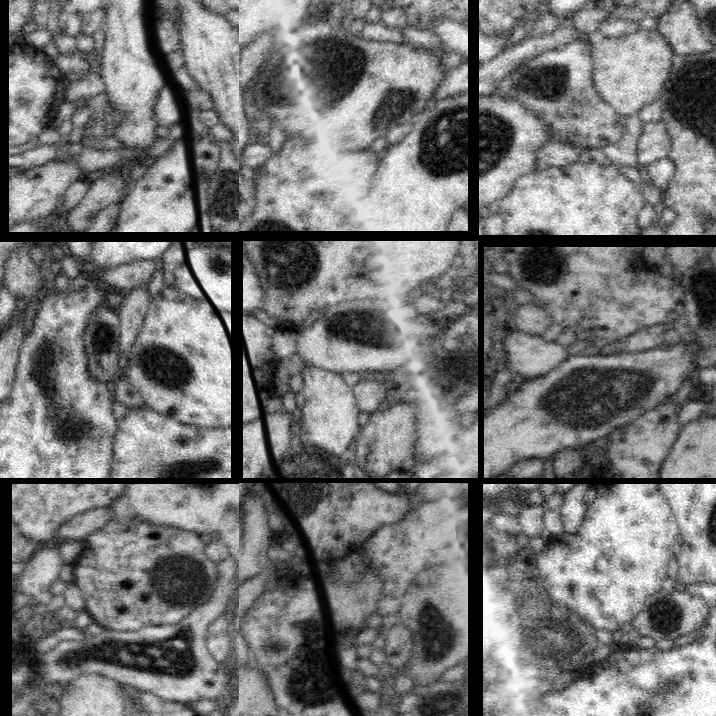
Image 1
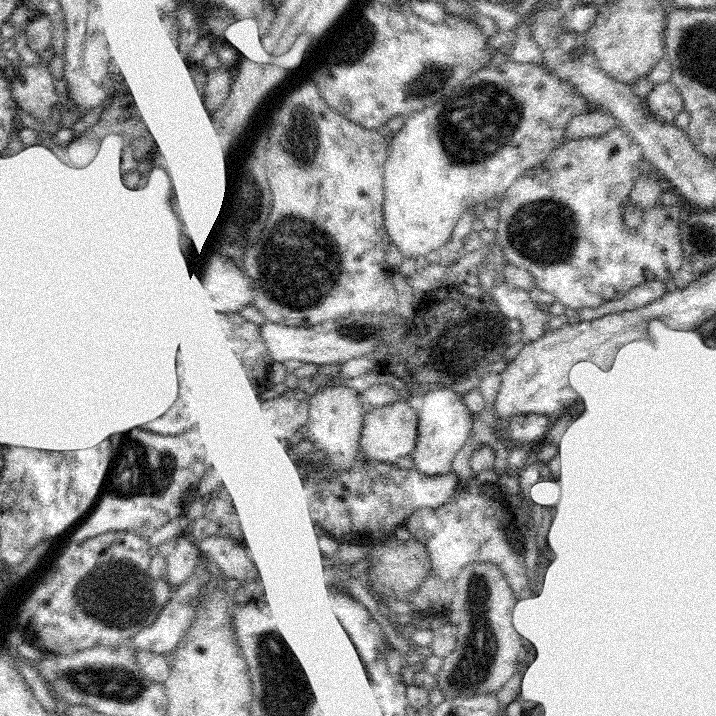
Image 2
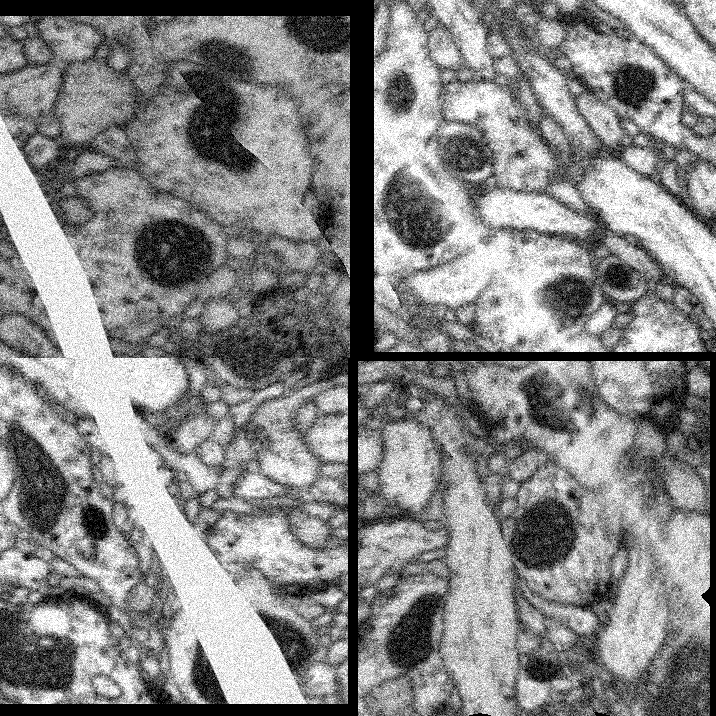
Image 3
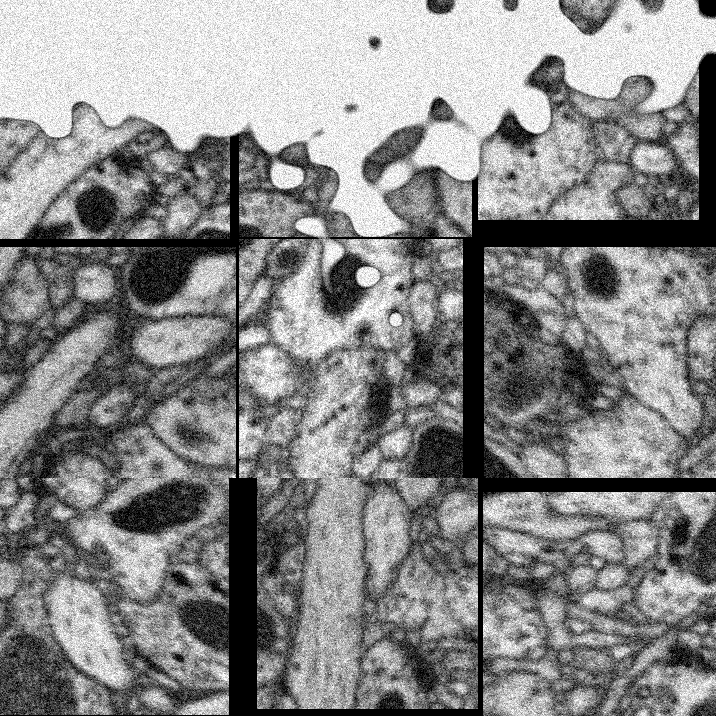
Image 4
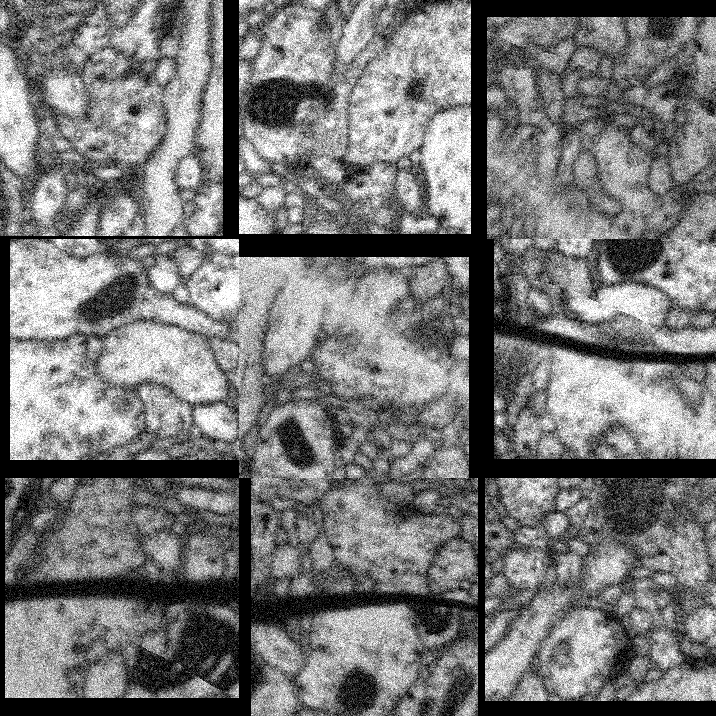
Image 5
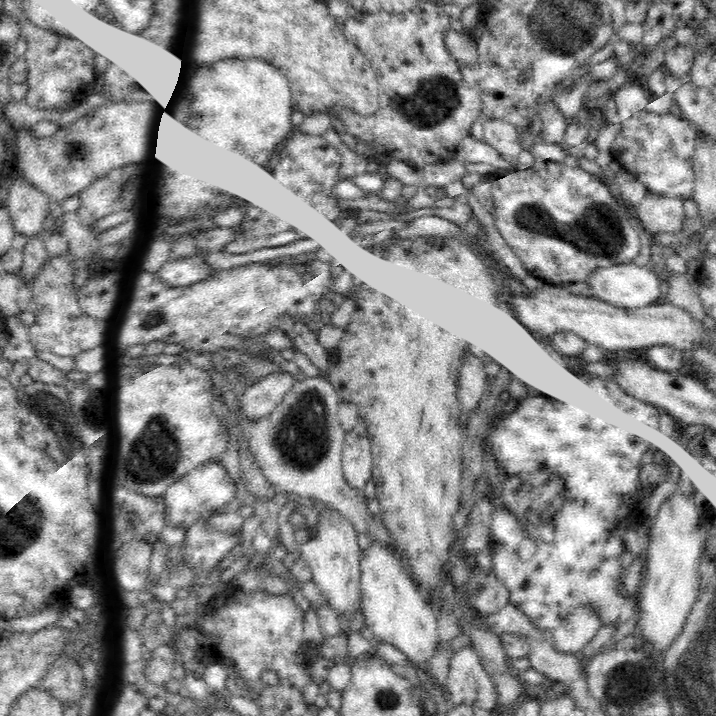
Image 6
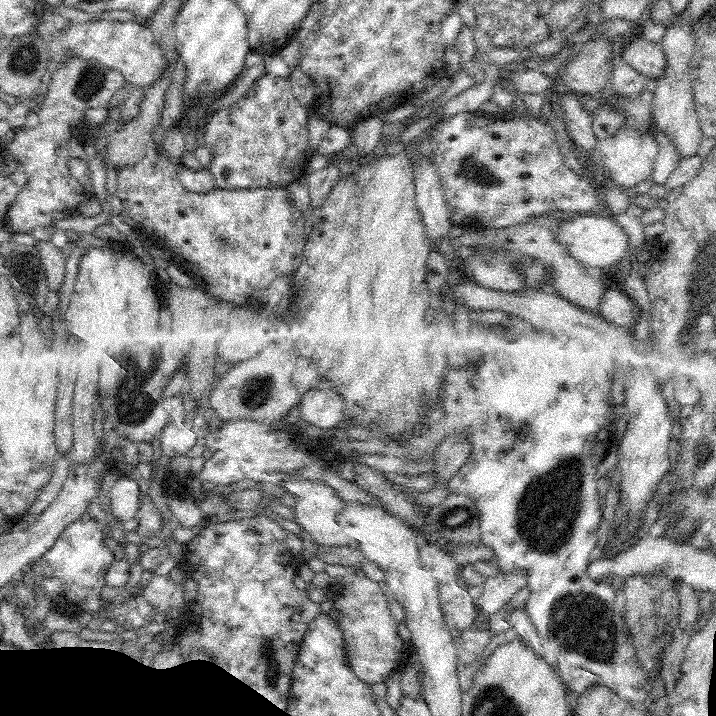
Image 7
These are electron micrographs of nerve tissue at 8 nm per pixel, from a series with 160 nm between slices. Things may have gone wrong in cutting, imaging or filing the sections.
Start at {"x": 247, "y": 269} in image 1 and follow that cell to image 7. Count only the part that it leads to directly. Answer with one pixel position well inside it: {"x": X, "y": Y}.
{"x": 598, "y": 241}

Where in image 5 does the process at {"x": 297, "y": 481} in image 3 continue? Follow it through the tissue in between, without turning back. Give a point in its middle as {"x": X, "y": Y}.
{"x": 374, "y": 297}

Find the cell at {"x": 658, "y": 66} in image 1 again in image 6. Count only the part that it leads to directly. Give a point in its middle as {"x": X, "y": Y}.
{"x": 118, "y": 135}

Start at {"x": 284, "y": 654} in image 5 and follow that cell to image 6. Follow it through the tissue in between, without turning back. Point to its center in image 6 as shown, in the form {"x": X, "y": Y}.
{"x": 262, "y": 398}

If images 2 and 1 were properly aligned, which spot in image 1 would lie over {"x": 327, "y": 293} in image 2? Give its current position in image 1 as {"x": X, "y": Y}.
{"x": 317, "y": 292}

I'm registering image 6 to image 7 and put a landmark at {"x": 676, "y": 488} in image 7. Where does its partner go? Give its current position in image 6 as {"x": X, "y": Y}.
{"x": 712, "y": 556}

